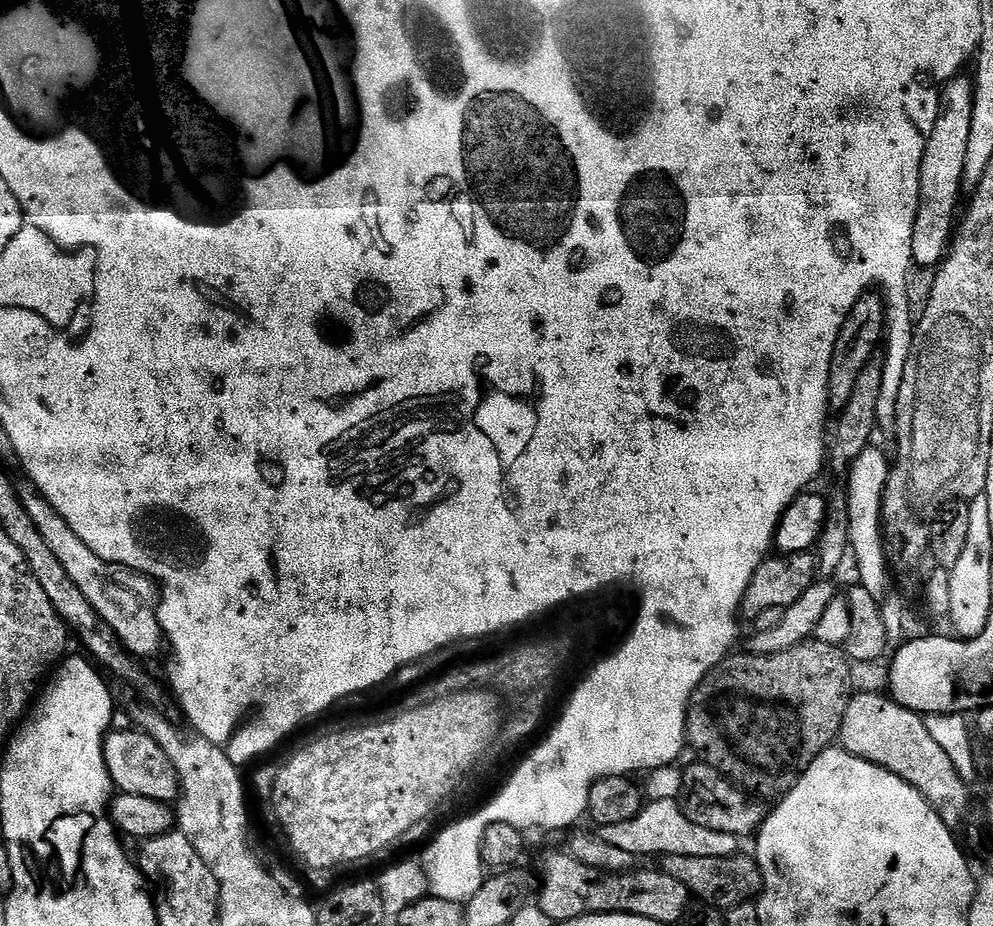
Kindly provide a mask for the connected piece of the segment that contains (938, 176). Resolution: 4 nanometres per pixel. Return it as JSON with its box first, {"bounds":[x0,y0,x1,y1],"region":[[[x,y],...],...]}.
{"bounds":[912,74,976,269],"region":[[[961,74],[948,81],[942,89],[940,119],[934,122],[934,130],[928,139],[926,154],[922,154],[920,171],[920,201],[914,218],[912,262],[917,269],[932,268],[943,264],[952,246],[958,213],[961,211],[960,192],[964,188],[966,149],[970,143],[970,124],[974,122],[974,98],[976,86],[971,75]]]}

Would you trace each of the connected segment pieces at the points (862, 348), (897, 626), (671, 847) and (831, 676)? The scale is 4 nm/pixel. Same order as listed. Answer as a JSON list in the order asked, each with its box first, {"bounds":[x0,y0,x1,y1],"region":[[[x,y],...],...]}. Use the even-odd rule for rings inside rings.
[{"bounds":[828,291,887,410],"region":[[[879,291],[864,292],[862,298],[858,298],[858,302],[854,302],[854,310],[850,310],[850,314],[838,334],[838,342],[834,342],[834,354],[830,358],[828,402],[833,409],[842,410],[846,406],[846,402],[850,402],[850,394],[854,394],[854,385],[858,383],[858,377],[877,355],[876,347],[885,339],[887,323],[886,300]]]},{"bounds":[846,446,929,649],"region":[[[869,446],[861,456],[852,463],[852,470],[846,477],[846,495],[848,497],[848,522],[850,525],[850,548],[856,552],[856,568],[860,574],[859,583],[861,587],[869,591],[870,596],[880,604],[880,613],[883,622],[886,625],[887,644],[891,649],[897,649],[901,645],[908,642],[911,636],[927,636],[929,628],[926,628],[918,619],[914,618],[914,614],[906,602],[905,598],[898,592],[892,590],[892,582],[890,580],[890,565],[888,562],[888,549],[884,547],[884,534],[882,531],[882,506],[884,505],[884,491],[886,490],[886,482],[888,481],[888,469],[890,467],[889,457],[884,457],[882,453],[876,449],[876,446]]]},{"bounds":[598,800,741,858],"region":[[[654,800],[645,803],[636,818],[601,827],[598,835],[602,842],[627,850],[637,858],[644,856],[663,858],[670,854],[686,854],[690,858],[726,858],[741,851],[741,841],[734,834],[722,834],[722,830],[706,830],[706,826],[690,822],[683,807],[675,800]]]},{"bounds":[686,638,853,801],"region":[[[815,638],[806,640],[804,643],[794,646],[790,650],[782,650],[782,654],[770,654],[769,656],[754,656],[745,654],[745,656],[729,655],[727,660],[723,660],[716,669],[714,669],[704,681],[697,686],[692,693],[691,700],[688,701],[688,722],[686,725],[686,740],[697,752],[699,759],[703,763],[714,766],[723,776],[728,777],[733,784],[744,789],[745,792],[759,798],[761,801],[775,801],[782,798],[793,788],[802,778],[802,774],[813,764],[826,749],[833,747],[834,741],[839,737],[842,718],[848,709],[848,702],[853,695],[852,688],[852,668],[843,647],[835,644],[827,644]]]}]

